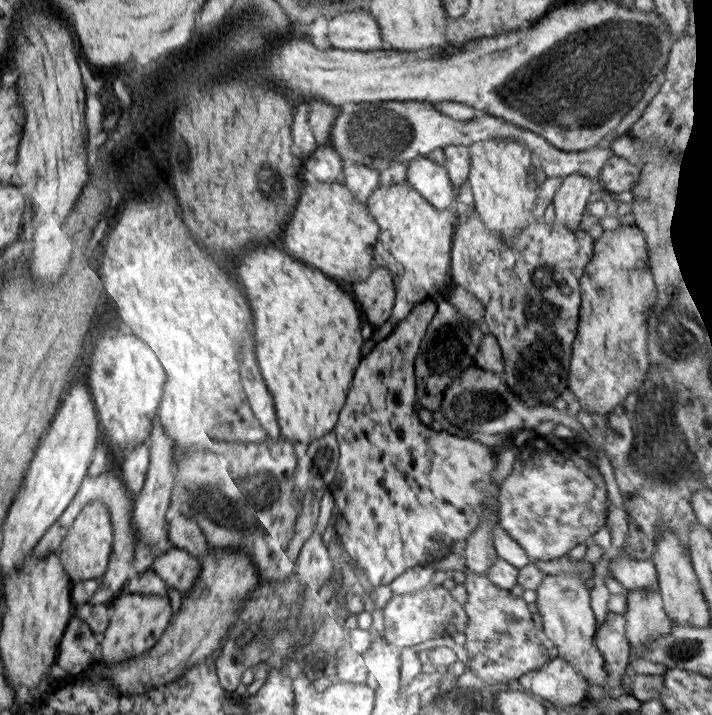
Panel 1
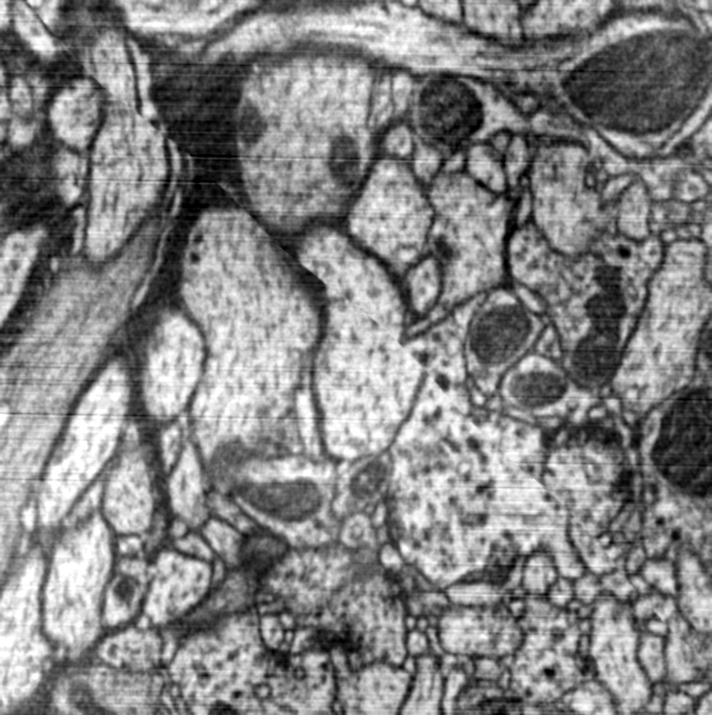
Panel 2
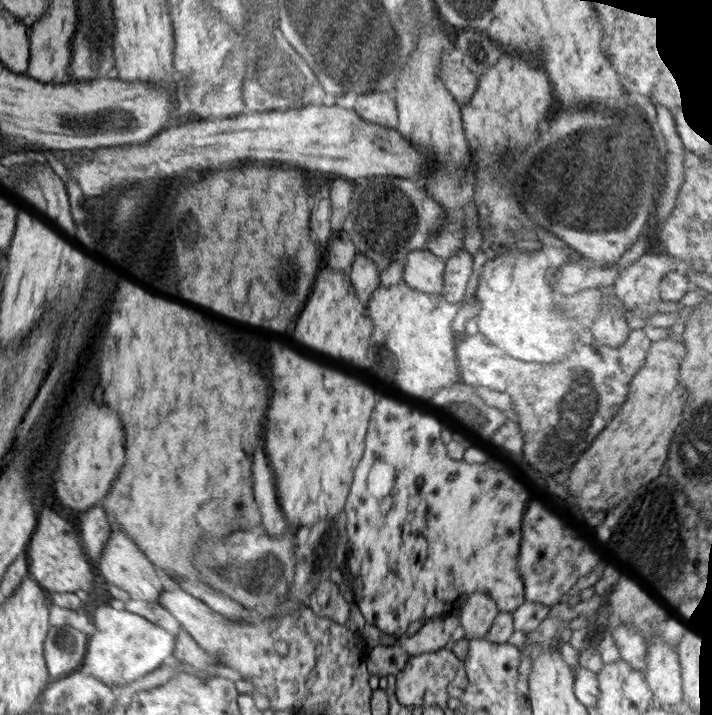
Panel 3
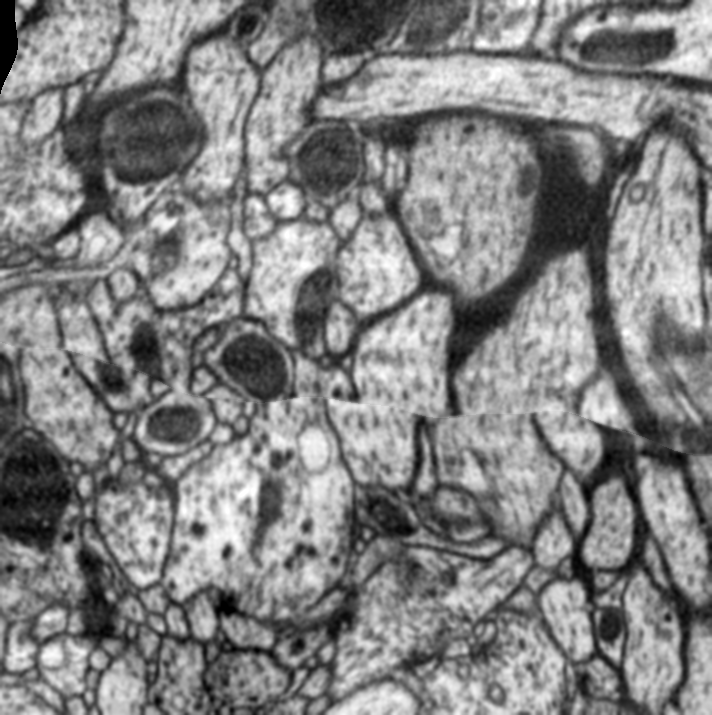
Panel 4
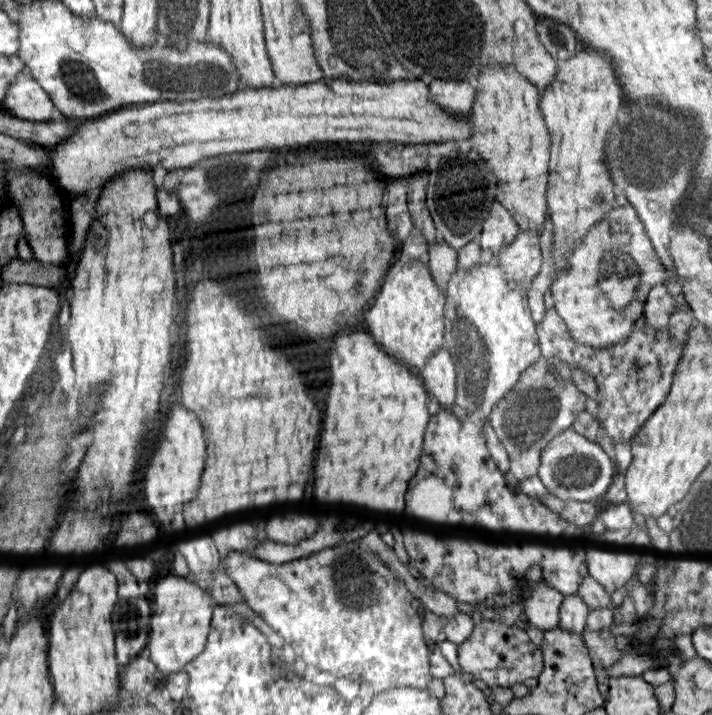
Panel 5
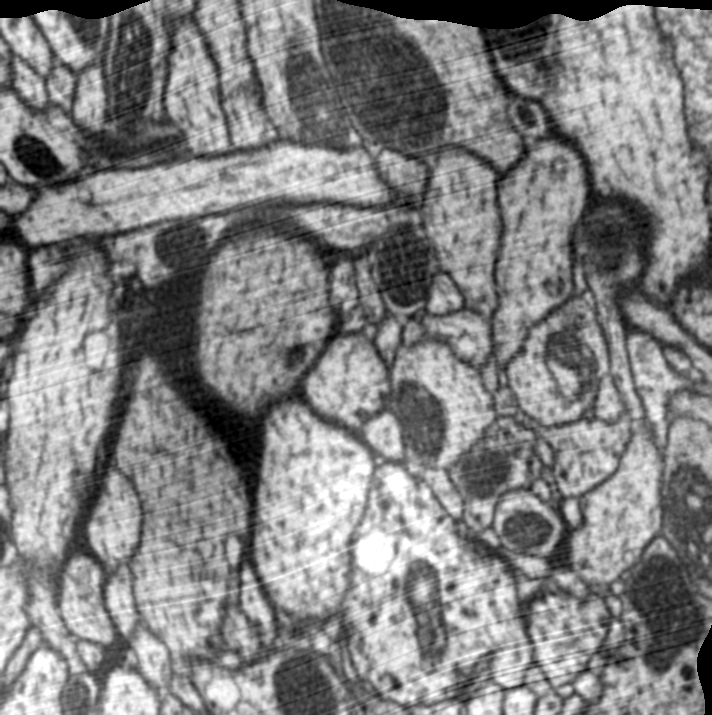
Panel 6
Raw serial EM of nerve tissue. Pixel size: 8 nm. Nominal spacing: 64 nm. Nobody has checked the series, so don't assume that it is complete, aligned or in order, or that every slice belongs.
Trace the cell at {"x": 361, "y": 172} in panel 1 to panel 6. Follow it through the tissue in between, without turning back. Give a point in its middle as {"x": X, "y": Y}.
{"x": 389, "y": 336}

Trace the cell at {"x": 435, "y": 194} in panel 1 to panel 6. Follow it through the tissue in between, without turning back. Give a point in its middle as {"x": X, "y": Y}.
{"x": 445, "y": 299}

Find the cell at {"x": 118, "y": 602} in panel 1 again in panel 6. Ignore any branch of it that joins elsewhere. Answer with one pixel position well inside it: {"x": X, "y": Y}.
{"x": 131, "y": 706}

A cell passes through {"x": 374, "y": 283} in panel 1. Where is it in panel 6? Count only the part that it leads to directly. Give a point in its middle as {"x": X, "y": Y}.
{"x": 383, "y": 434}

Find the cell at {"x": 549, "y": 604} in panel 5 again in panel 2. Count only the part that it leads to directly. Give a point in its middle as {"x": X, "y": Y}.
{"x": 540, "y": 573}

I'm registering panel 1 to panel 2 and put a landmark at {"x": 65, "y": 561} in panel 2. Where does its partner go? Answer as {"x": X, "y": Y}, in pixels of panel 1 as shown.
{"x": 26, "y": 614}

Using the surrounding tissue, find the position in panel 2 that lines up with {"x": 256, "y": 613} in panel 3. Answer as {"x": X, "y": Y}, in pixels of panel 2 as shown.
{"x": 288, "y": 537}

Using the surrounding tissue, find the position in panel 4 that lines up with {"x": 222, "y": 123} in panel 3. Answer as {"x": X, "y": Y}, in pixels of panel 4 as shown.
{"x": 500, "y": 59}

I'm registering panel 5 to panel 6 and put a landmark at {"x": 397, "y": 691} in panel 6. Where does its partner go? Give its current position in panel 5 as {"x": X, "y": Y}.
{"x": 461, "y": 587}

